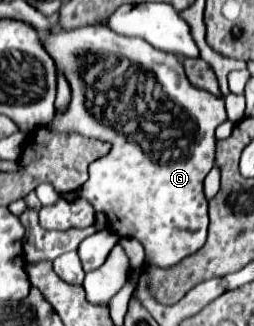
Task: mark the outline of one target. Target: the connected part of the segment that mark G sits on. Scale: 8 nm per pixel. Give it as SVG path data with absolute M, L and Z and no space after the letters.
M81 26L81 28L73 28L73 30L51 30L47 34L41 36L41 42L43 42L43 48L47 50L47 54L55 60L57 64L57 70L67 78L69 86L71 86L71 104L69 104L69 110L59 116L59 118L53 118L49 122L49 128L59 132L59 134L65 134L65 132L77 132L81 136L87 136L87 138L99 138L99 140L107 140L111 142L111 152L109 156L103 156L99 158L99 162L95 162L93 166L89 166L89 180L79 188L79 196L87 198L97 212L105 212L107 214L107 222L109 222L109 228L115 230L115 234L119 236L131 236L131 238L137 238L143 248L145 248L145 264L151 264L151 266L159 266L159 268L171 268L175 264L179 264L183 258L195 254L207 240L207 224L209 224L209 216L207 216L207 198L203 196L203 180L205 176L209 174L209 170L213 168L213 162L215 162L215 128L227 120L227 114L225 114L225 98L219 98L207 90L201 90L201 88L195 88L191 86L191 82L187 80L185 76L185 70L183 70L183 64L179 62L179 58L175 54L169 54L169 52L161 52L153 46L149 46L147 42L143 42L141 38L127 38L127 36L121 36L105 26Z

